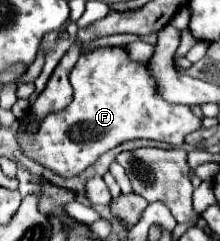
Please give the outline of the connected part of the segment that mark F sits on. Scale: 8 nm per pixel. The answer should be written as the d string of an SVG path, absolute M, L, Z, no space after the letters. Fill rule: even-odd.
M98 48L90 54L82 54L70 72L70 84L74 88L74 98L64 110L50 112L48 116L44 116L38 122L38 128L34 132L22 132L22 130L16 132L16 140L24 156L28 156L32 162L64 178L72 178L80 174L82 170L92 166L104 152L116 148L122 142L148 138L148 140L158 140L158 142L166 142L172 146L180 146L184 144L184 138L190 132L202 126L202 120L196 118L188 106L166 102L158 94L156 80L148 72L148 68L142 62L130 60L128 54L120 48Z

